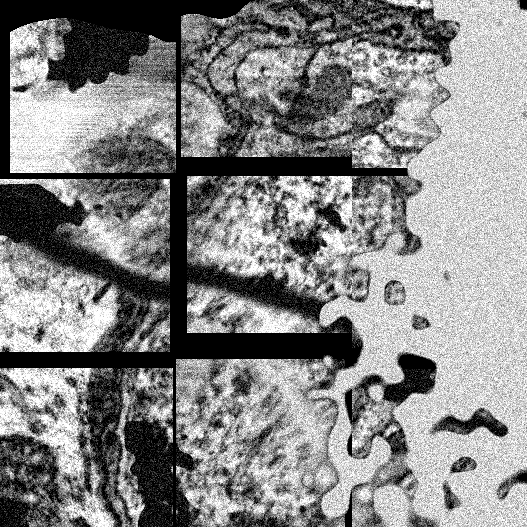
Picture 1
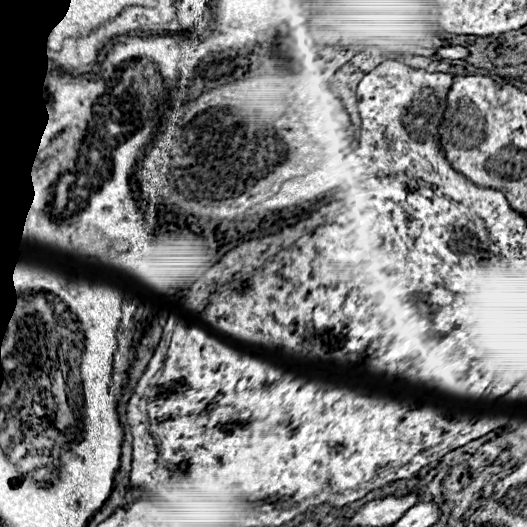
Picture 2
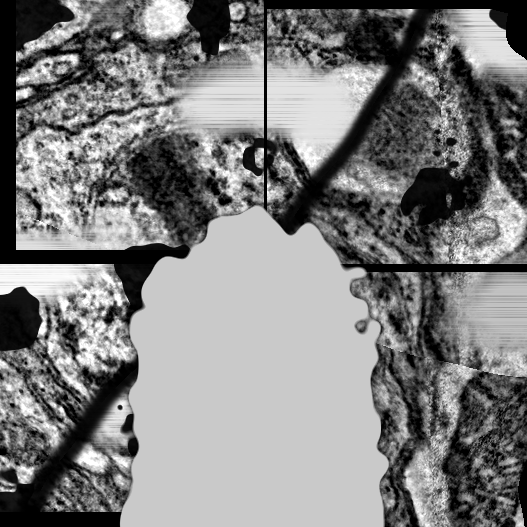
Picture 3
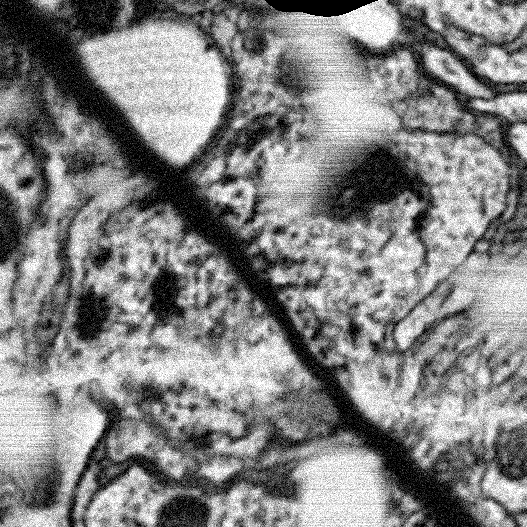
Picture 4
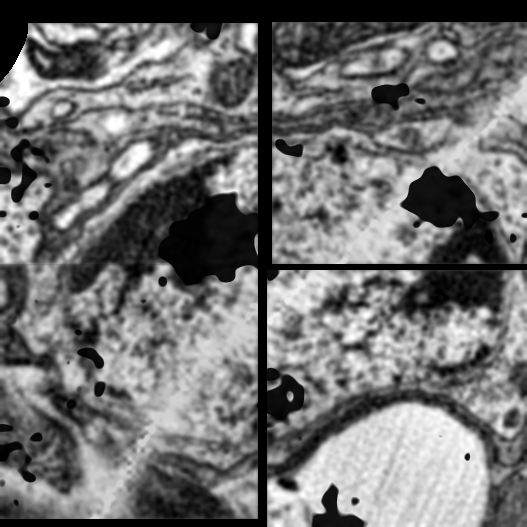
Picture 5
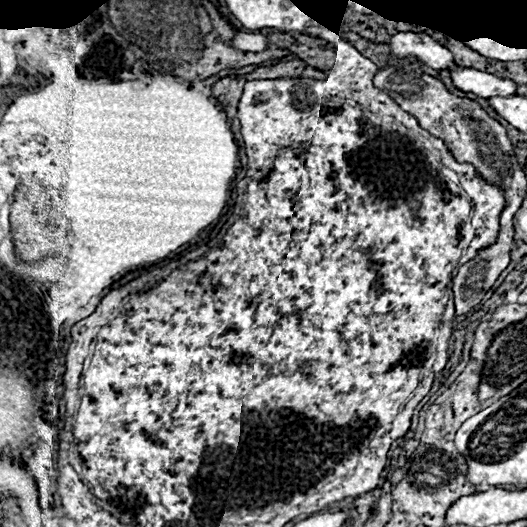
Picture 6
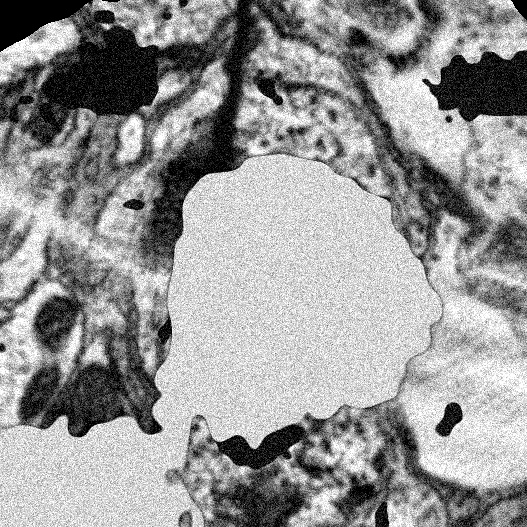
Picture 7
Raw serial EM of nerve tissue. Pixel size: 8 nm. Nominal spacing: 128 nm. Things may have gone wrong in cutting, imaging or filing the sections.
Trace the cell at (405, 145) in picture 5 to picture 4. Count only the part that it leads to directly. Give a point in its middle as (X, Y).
(457, 293)

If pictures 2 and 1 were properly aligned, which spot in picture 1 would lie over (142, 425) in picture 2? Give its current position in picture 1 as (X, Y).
(131, 501)

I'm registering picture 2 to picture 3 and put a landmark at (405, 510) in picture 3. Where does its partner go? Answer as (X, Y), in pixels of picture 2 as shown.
(115, 492)

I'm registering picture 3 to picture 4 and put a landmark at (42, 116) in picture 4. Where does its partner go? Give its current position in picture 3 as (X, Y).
(480, 192)

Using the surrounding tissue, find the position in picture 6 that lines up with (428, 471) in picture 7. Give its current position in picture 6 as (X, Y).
(226, 142)

